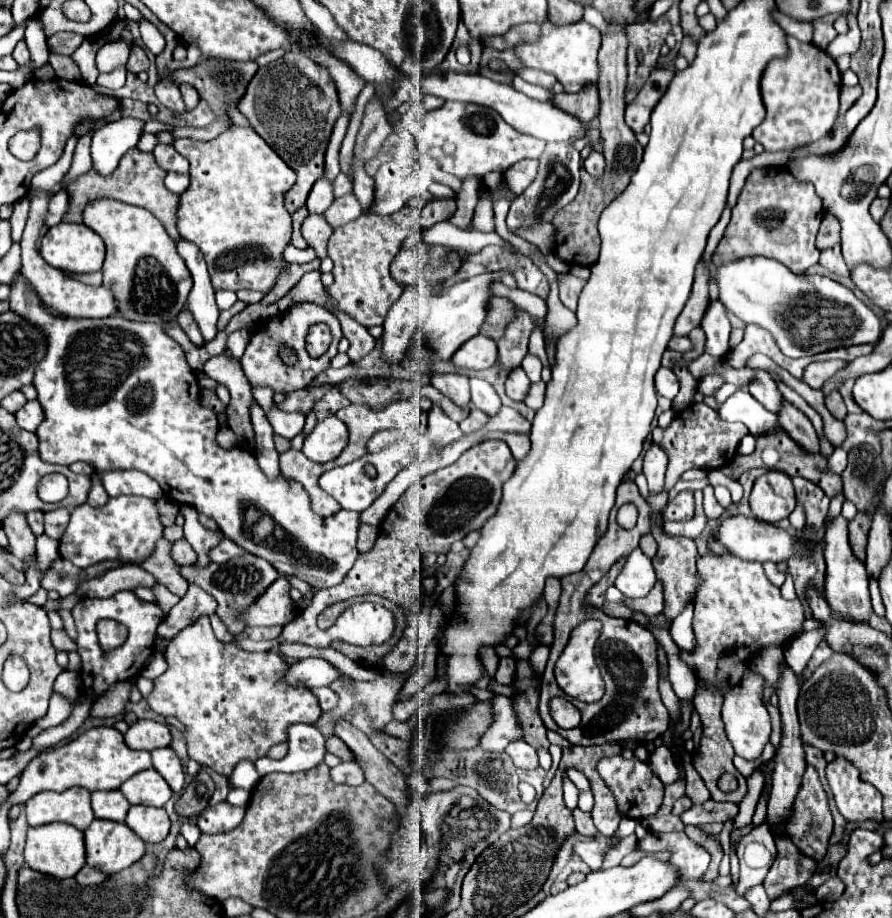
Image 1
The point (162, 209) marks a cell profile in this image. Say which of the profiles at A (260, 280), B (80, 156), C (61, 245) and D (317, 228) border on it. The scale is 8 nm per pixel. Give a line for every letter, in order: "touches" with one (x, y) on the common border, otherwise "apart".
A: touches (175, 216)
B: touches (79, 177)
C: touches (72, 222)
D: apart

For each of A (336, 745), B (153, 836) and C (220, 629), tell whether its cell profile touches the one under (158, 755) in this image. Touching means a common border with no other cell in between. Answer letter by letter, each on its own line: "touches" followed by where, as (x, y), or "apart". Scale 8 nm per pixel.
A: apart
B: apart
C: apart

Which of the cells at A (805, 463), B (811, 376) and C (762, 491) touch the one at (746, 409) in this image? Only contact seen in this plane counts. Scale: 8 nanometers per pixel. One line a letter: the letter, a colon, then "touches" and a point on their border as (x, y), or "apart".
A: touches (767, 432)
B: apart
C: apart

